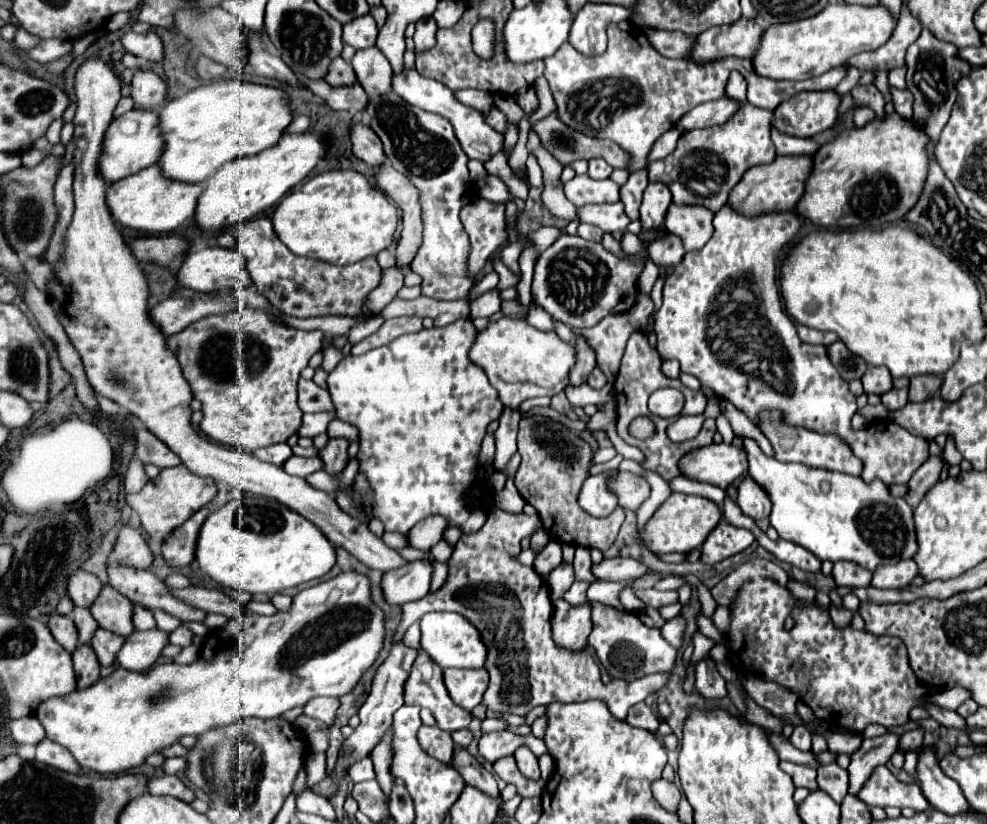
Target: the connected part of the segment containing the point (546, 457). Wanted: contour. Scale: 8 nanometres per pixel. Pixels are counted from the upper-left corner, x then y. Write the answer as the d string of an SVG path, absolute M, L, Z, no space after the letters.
M531 416L521 420L517 444L521 454L521 466L515 474L515 486L525 498L525 502L529 502L539 512L549 538L559 538L561 542L569 542L573 546L581 544L607 550L617 538L619 526L625 520L625 512L617 508L609 518L593 518L585 514L585 510L581 510L581 506L577 504L579 490L591 466L593 448L573 430L543 416Z

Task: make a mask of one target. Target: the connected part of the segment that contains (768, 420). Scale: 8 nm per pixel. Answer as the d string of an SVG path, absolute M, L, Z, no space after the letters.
M767 410L765 414L761 414L761 418L757 420L757 428L769 438L771 446L775 448L775 458L781 462L797 462L797 464L805 464L811 468L835 470L835 472L843 472L843 474L851 474L851 476L861 474L861 468L863 468L861 460L855 458L851 448L841 438L837 438L833 434L819 434L805 426L785 424L781 410Z

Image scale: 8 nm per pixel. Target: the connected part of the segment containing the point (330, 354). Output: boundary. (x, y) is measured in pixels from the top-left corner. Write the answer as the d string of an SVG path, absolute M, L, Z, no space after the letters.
M329 338L323 340L323 364L321 364L321 368L323 368L325 372L331 372L331 370L339 364L339 360L341 360L343 356L341 356L341 350L339 350L339 348L333 350L333 348L327 344L327 340L329 340Z

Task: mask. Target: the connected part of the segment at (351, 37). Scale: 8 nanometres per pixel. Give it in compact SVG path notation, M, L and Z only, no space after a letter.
M371 14L355 18L353 22L343 26L343 42L353 46L353 48L357 48L357 50L375 46L377 34L379 34L379 28L377 28L377 24L375 24Z

